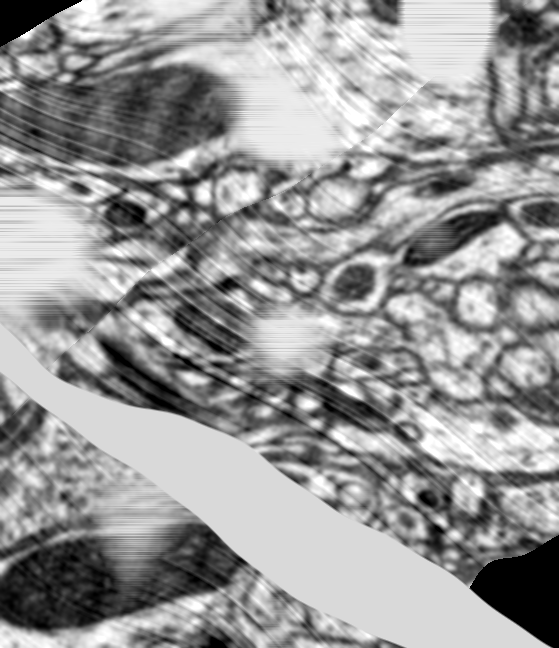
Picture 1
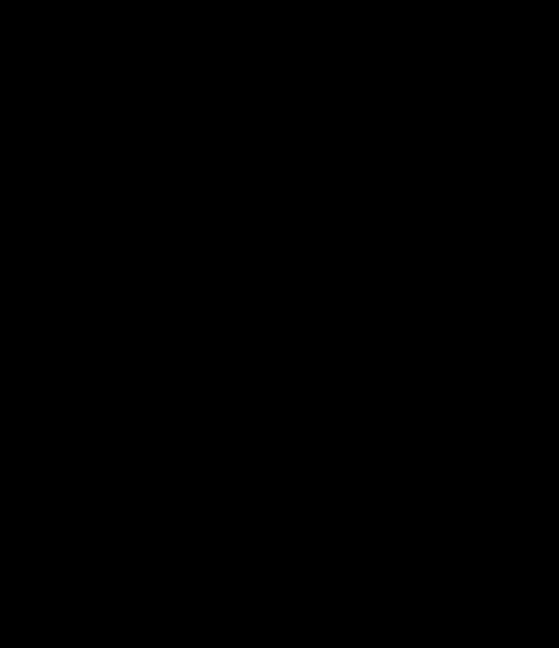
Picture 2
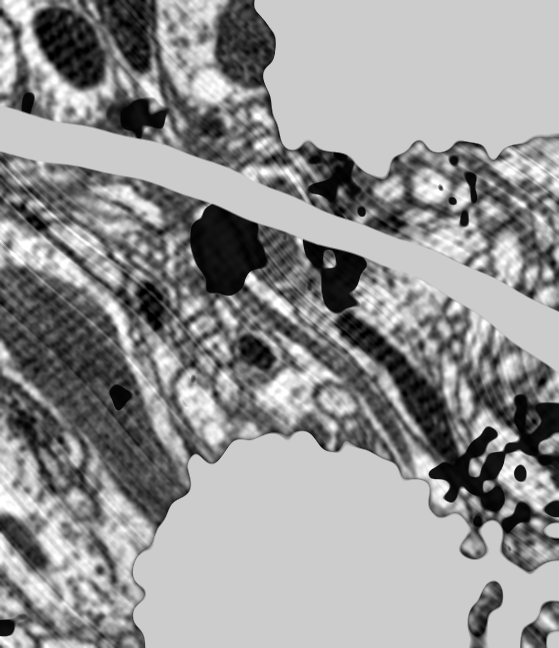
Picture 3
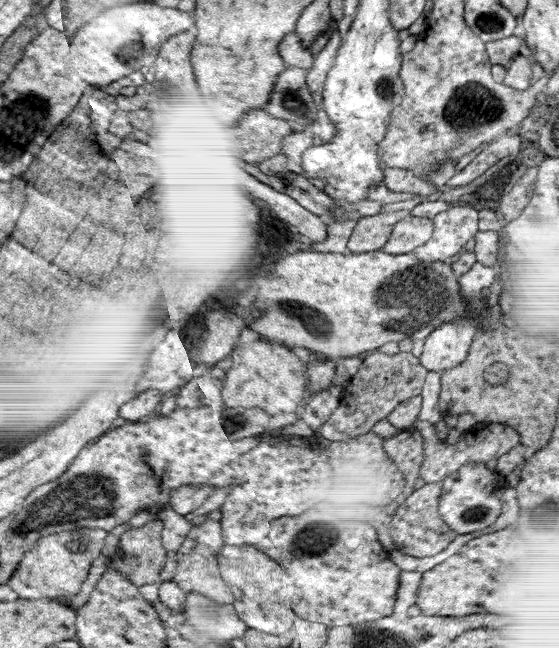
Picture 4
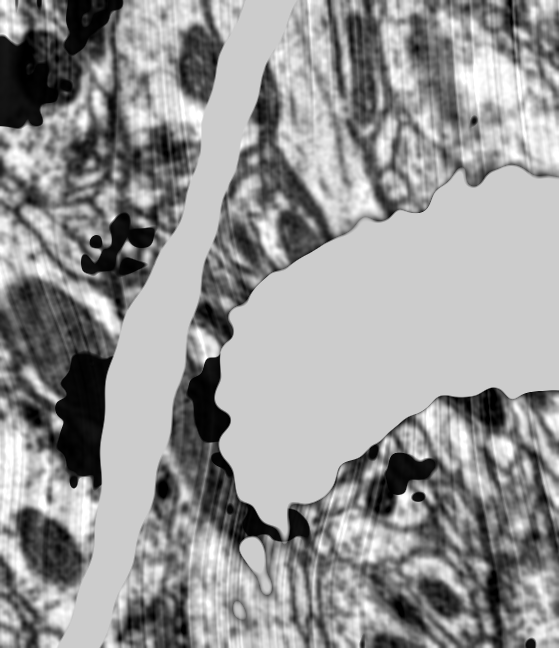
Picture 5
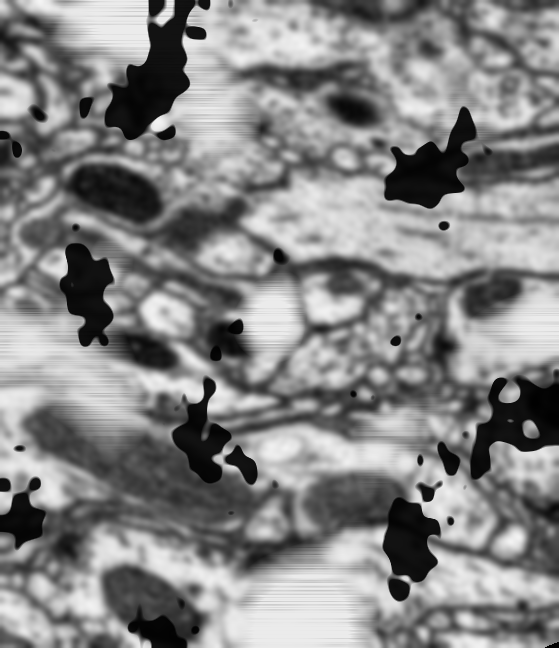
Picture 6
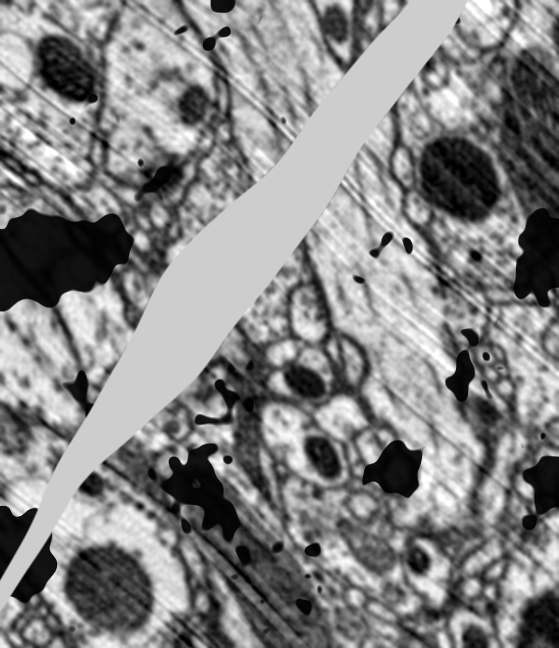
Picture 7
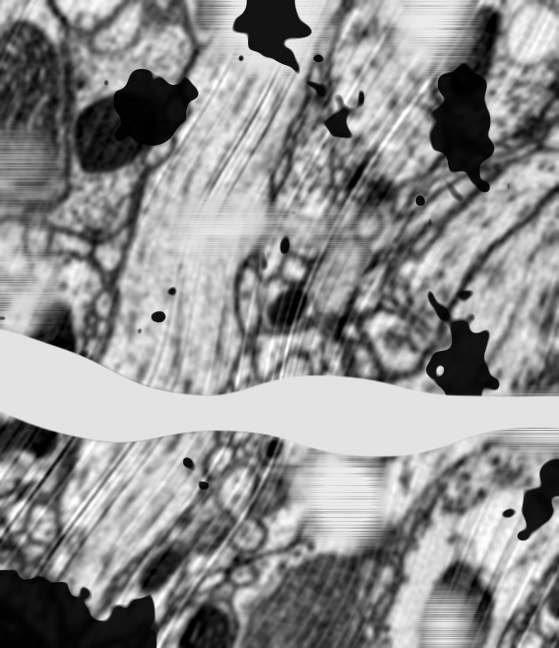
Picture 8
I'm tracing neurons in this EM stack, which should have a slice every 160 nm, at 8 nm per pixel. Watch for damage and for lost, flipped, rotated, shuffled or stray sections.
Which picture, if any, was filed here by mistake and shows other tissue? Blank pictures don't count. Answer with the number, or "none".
4

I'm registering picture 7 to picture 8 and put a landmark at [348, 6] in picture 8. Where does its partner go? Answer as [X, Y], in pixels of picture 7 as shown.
[190, 39]

